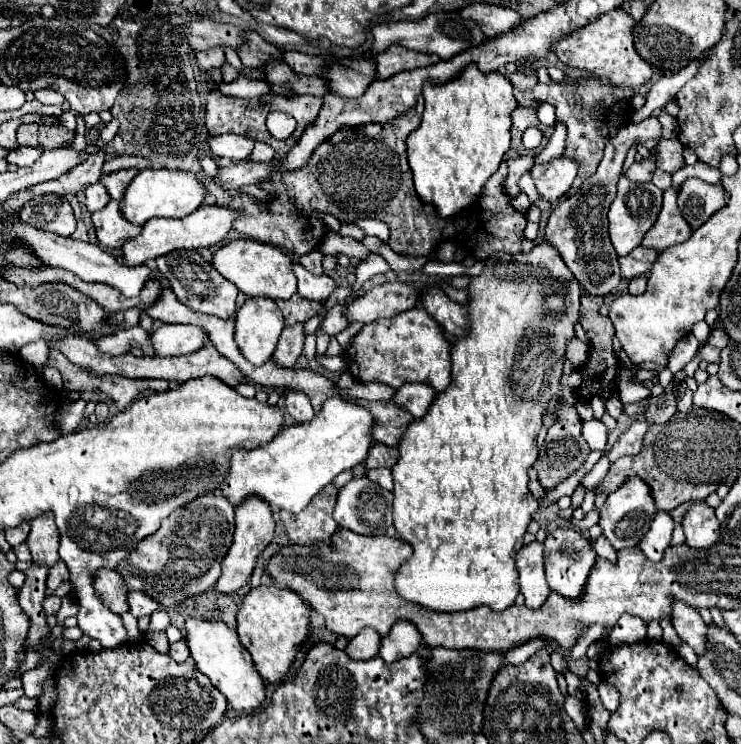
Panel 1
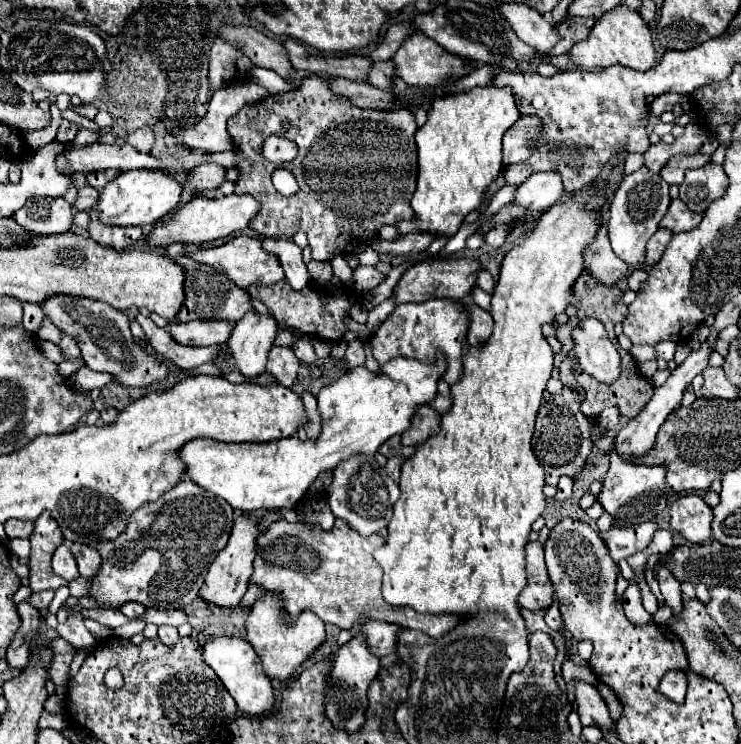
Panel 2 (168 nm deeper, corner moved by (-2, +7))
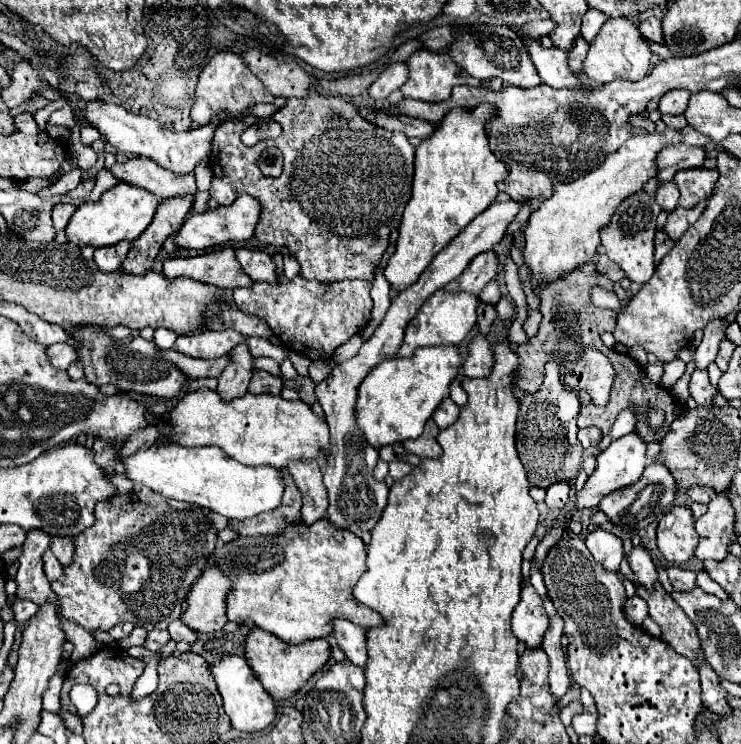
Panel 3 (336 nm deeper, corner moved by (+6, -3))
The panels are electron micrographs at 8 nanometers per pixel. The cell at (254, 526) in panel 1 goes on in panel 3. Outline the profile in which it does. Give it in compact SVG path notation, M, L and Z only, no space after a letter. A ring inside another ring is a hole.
M216 568L204 570L202 578L188 592L188 608L182 622L194 632L216 632L226 624L224 596L230 590L230 580Z

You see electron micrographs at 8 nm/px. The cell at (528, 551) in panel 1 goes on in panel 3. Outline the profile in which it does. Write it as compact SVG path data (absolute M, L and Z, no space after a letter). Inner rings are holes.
M532 584L522 586L522 598L512 614L512 632L524 642L526 648L540 648L540 640L548 630L548 616L542 606L542 598Z

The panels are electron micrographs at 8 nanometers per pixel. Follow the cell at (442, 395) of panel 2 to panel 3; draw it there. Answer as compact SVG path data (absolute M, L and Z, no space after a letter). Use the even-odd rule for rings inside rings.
M448 398L448 400L444 400L444 402L440 404L440 408L434 412L432 418L434 418L434 422L438 424L438 428L448 428L450 424L456 422L458 414L460 414L460 408Z

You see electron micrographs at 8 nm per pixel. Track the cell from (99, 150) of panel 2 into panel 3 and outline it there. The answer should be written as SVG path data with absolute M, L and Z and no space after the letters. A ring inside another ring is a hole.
M130 158L126 164L112 166L110 172L126 184L132 184L132 186L152 192L154 196L158 196L158 200L166 200L172 196L196 194L194 174L178 176L174 172L164 170L154 160Z

